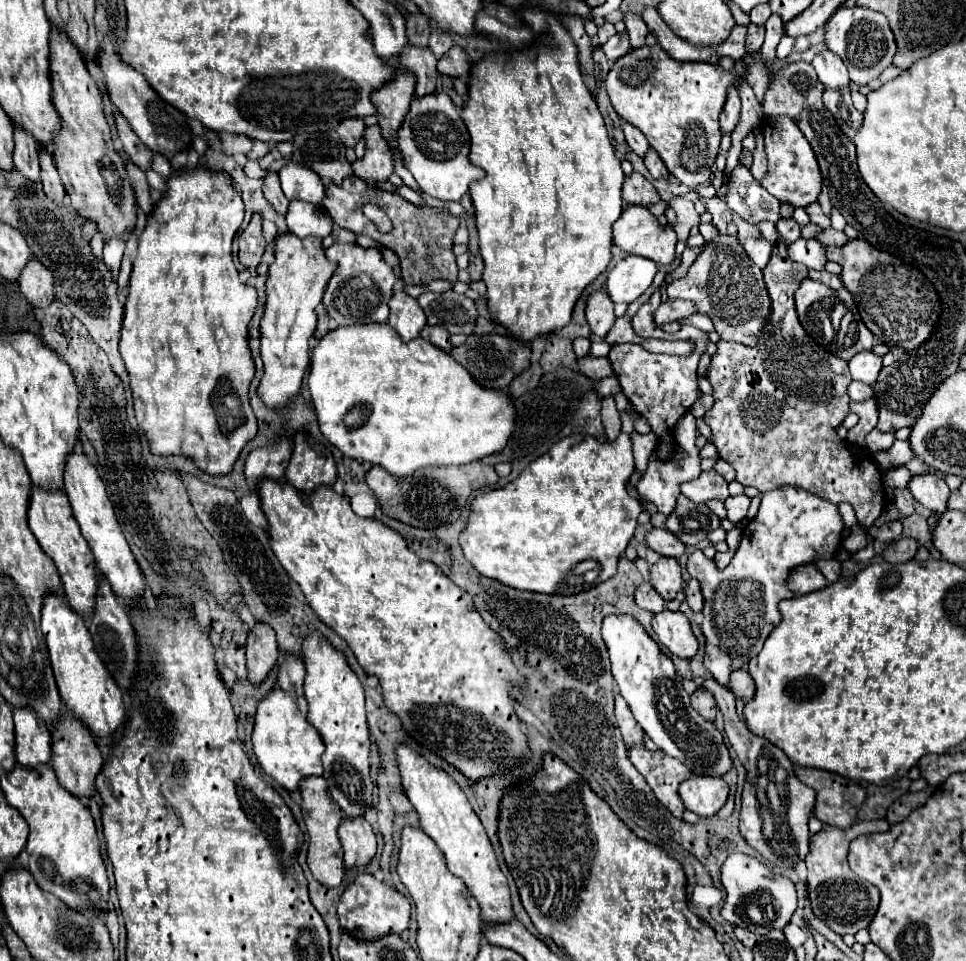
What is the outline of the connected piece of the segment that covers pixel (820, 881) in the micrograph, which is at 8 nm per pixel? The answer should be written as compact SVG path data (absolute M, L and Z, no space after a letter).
M886 819L876 821L858 821L848 831L844 829L822 829L820 833L812 835L810 839L810 855L806 859L808 867L808 897L812 903L812 911L816 917L820 917L824 923L828 923L838 935L846 933L858 933L860 929L866 929L870 921L874 919L880 903L878 889L860 879L852 873L848 867L848 845L860 835L870 835L875 832L886 832L890 829Z

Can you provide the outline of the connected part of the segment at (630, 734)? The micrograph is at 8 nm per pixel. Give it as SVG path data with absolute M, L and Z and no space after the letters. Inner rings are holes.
M616 695L616 719L618 719L618 729L624 737L626 747L636 747L644 743L644 731L636 723L632 711L628 711L628 703L620 695Z

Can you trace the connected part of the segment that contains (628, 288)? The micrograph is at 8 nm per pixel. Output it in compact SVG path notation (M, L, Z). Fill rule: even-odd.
M628 255L608 273L606 291L614 303L630 305L652 285L656 271L658 269L654 261L638 255Z

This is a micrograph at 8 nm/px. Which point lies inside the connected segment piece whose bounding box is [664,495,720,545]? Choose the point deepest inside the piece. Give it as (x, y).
(691, 521)

